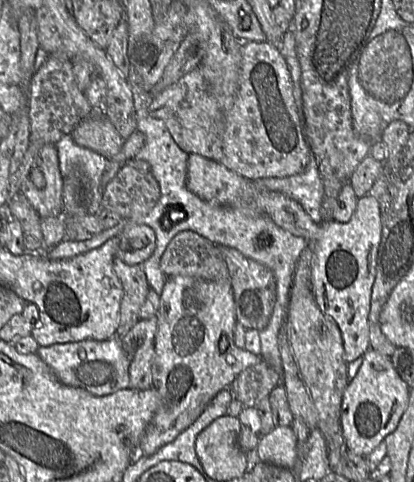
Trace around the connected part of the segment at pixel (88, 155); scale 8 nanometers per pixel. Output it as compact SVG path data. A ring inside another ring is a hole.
M64 136L55 143L59 167L63 177L78 167L88 177L92 197L88 213L97 215L102 207L102 179L109 167L110 160L88 148L77 145L71 136Z

